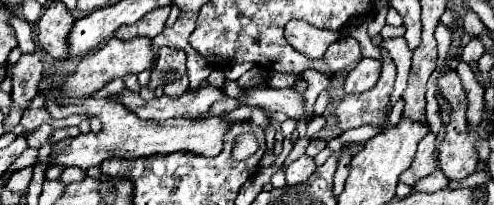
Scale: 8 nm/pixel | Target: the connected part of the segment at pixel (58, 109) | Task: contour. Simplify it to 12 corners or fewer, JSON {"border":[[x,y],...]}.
{"border":[[47,100],[53,119],[92,114],[100,134],[80,134],[50,164],[168,152],[216,156],[226,114],[142,120],[122,104]]}

